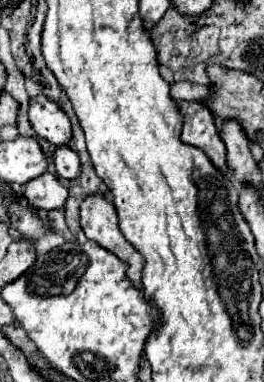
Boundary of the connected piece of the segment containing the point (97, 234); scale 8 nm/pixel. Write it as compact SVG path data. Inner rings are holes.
M92 195L80 203L80 225L86 237L128 263L128 277L138 287L142 285L144 259L120 235L116 219L116 209L108 197Z

